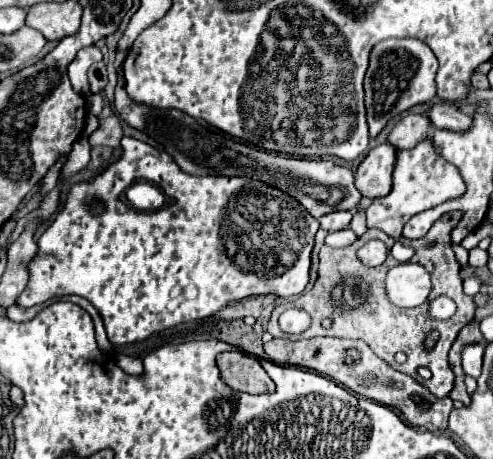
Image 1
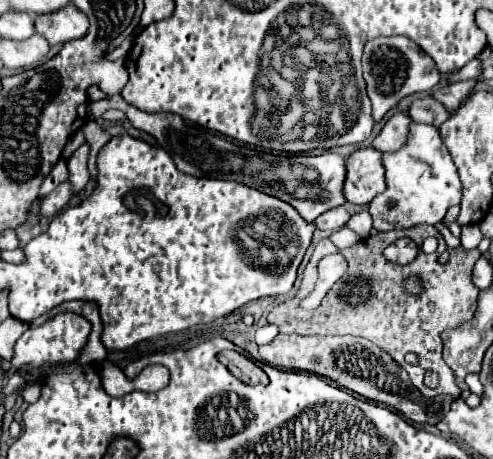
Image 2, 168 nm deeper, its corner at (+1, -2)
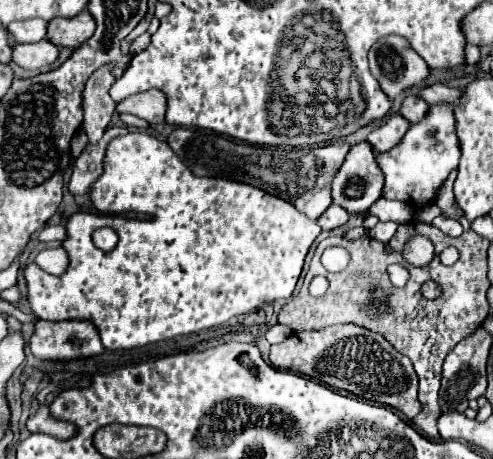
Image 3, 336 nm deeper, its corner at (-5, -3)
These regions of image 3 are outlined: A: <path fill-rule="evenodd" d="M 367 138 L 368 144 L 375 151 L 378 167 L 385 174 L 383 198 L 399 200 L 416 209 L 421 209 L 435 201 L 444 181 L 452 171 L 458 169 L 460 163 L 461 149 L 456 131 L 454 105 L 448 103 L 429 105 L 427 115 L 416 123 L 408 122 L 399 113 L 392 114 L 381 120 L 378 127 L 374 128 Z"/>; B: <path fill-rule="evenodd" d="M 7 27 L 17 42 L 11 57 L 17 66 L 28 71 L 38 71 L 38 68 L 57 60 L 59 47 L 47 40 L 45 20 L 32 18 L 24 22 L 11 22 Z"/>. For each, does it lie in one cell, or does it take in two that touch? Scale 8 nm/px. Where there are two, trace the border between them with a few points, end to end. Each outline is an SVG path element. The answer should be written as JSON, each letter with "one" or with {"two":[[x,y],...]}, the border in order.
{"A":{"two":[[411,123],[393,147],[385,151],[375,152]]},"B":{"two":[[45,37],[33,42],[17,43]]}}

